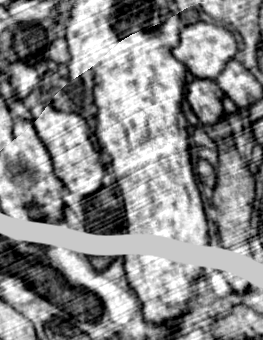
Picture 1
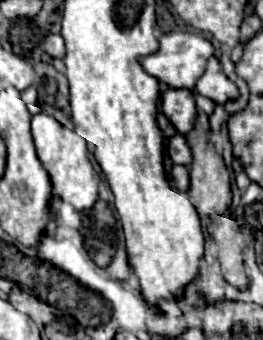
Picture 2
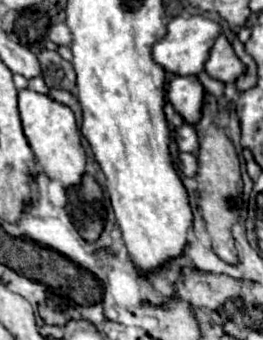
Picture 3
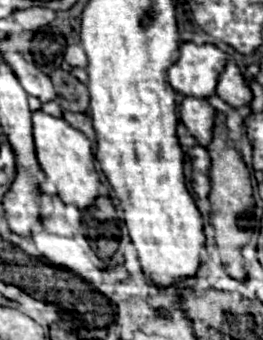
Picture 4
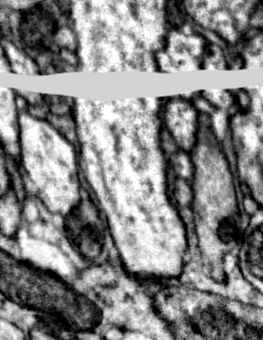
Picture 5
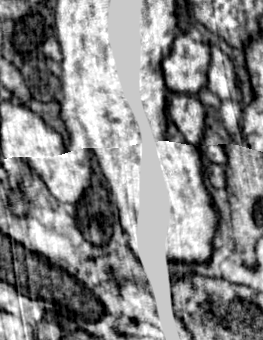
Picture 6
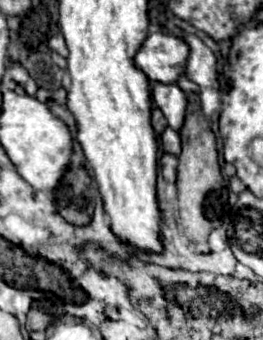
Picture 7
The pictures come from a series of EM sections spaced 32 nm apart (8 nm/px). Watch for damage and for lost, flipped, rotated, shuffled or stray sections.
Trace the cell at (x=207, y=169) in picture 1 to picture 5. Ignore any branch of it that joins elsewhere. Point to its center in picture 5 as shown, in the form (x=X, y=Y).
(x=182, y=191)

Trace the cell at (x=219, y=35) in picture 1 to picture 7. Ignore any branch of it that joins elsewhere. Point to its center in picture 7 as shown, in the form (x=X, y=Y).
(x=161, y=59)

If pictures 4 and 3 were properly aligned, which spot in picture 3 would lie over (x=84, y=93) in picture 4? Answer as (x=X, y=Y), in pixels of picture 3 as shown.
(x=69, y=69)

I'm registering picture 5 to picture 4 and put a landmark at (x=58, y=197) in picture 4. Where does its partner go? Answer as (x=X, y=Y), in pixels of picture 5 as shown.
(x=45, y=205)

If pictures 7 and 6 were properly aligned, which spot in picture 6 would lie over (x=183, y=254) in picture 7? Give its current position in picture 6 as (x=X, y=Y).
(x=226, y=259)

